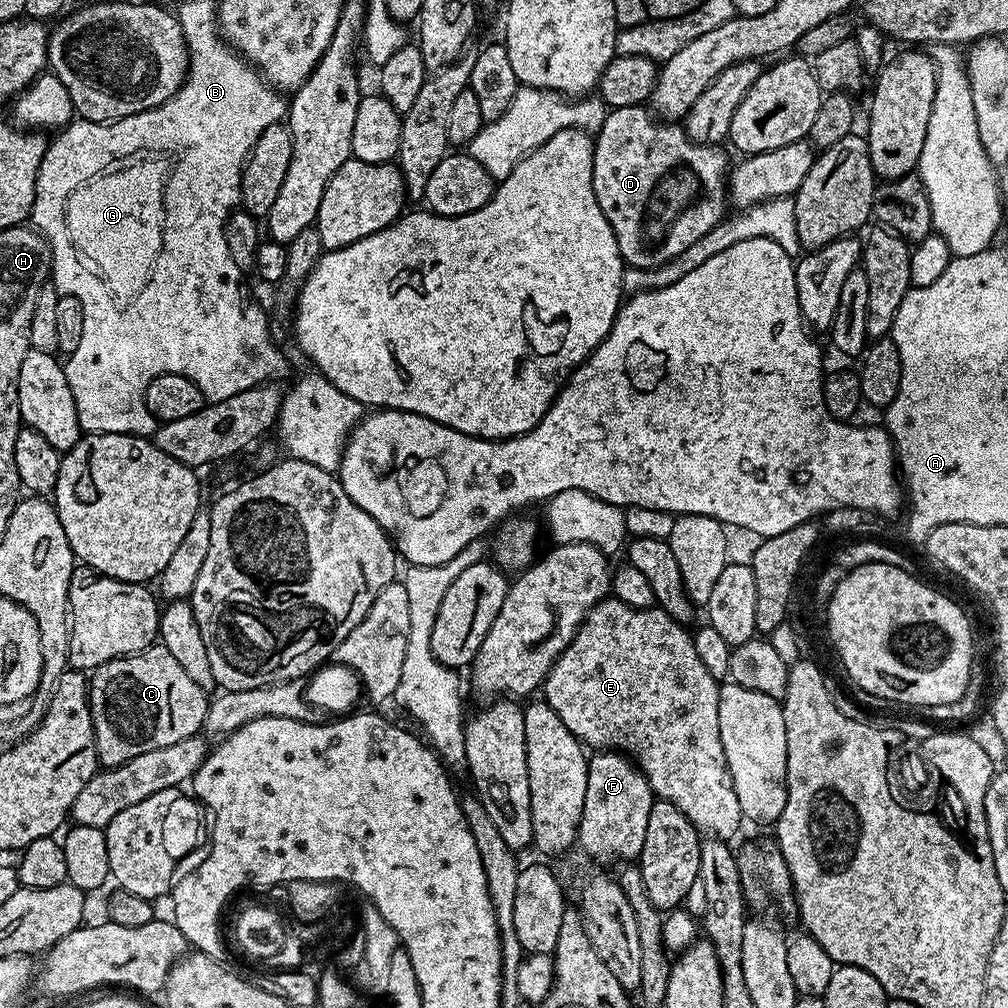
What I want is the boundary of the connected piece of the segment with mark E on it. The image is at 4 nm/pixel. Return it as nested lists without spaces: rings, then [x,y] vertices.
[[[615,598],[602,599],[584,615],[584,621],[580,623],[580,628],[570,642],[570,646],[566,646],[566,650],[548,671],[548,677],[545,678],[542,685],[542,696],[558,714],[558,718],[562,718],[562,722],[566,722],[566,730],[574,733],[581,744],[592,750],[615,750],[624,753],[640,769],[640,773],[652,787],[653,797],[678,806],[678,810],[682,810],[682,814],[686,814],[686,818],[701,833],[728,842],[731,841],[731,836],[739,830],[740,824],[742,825],[742,817],[738,806],[738,794],[734,794],[734,782],[730,778],[726,754],[722,750],[722,734],[718,726],[720,684],[710,674],[710,670],[706,670],[706,666],[702,666],[702,661],[698,658],[698,650],[694,650],[693,633],[688,631],[689,629],[685,625],[672,620],[670,614],[666,614],[658,606],[631,608],[626,606],[626,602],[618,602]]]

